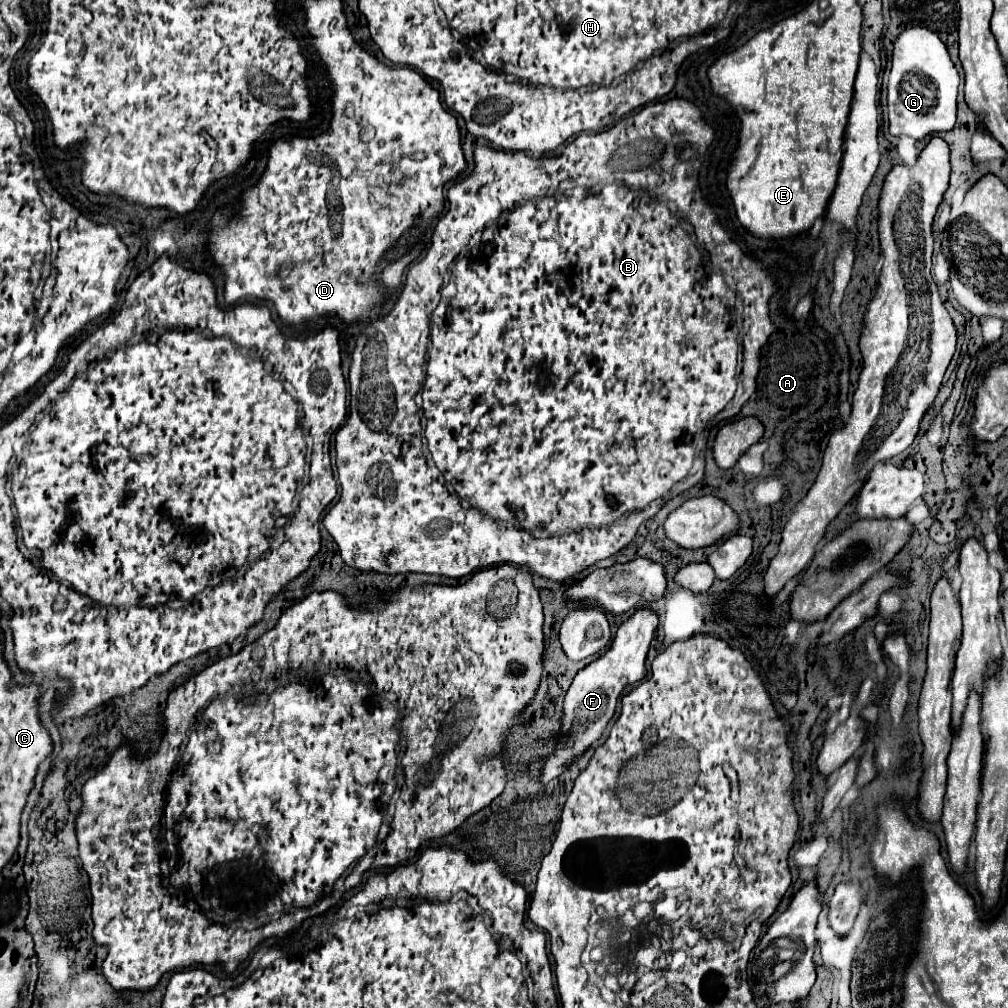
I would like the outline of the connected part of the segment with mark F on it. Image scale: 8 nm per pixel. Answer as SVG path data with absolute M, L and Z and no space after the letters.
M635 609L635 613L625 623L619 625L615 637L609 643L609 649L575 675L565 695L565 707L563 707L565 715L561 721L563 743L549 753L549 759L543 767L541 783L549 783L551 779L555 779L571 763L575 755L583 753L595 739L601 737L607 721L615 713L615 705L623 689L645 677L647 673L645 657L647 657L657 621L659 621L659 615L653 609Z

